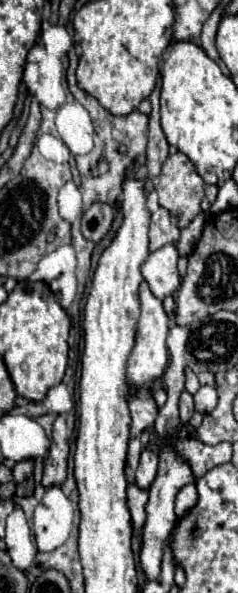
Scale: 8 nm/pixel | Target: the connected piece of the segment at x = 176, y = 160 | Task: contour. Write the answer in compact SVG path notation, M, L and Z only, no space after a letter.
M172 153L162 165L160 181L156 185L158 201L176 219L178 227L186 227L198 213L204 197L204 181L194 163L184 153Z

